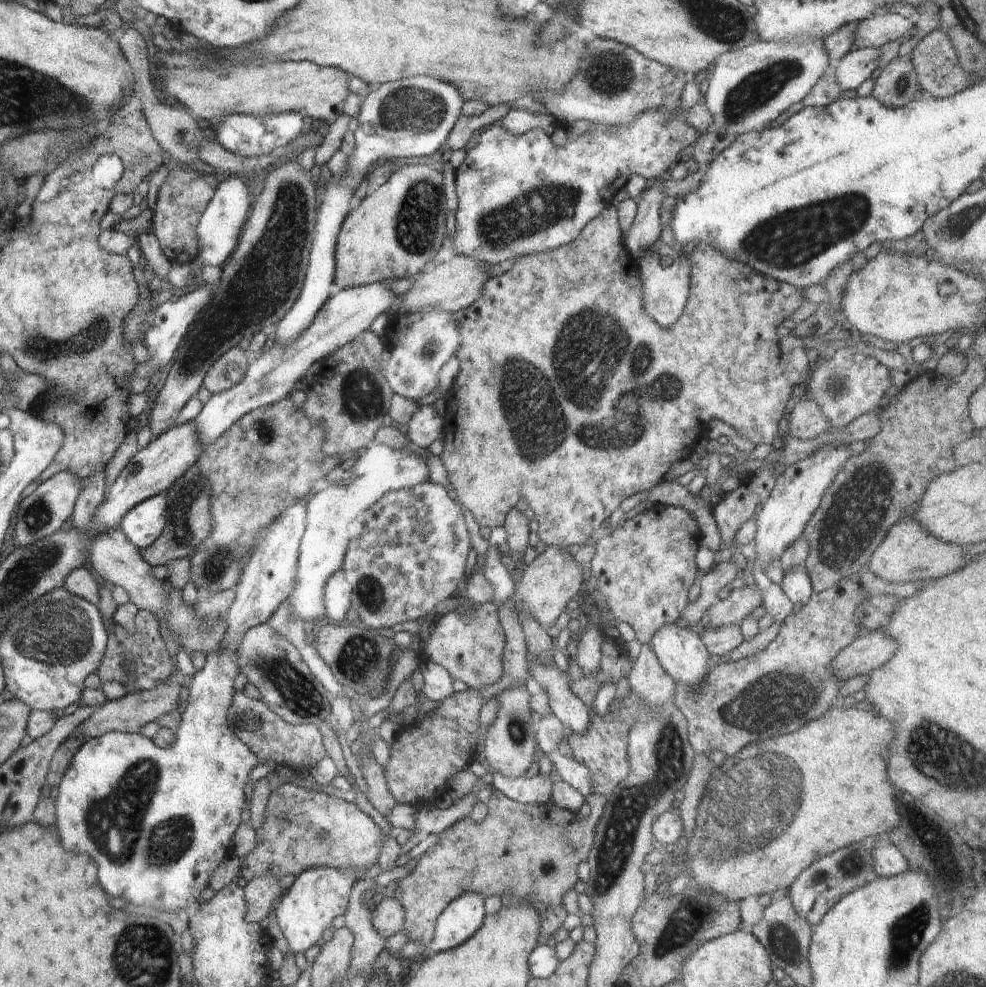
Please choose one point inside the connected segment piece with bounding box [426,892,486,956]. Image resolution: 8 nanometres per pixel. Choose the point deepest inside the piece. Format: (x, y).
(463, 917)

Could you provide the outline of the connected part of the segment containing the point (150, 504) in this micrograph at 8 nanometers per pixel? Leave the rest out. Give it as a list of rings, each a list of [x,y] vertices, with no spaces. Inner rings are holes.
[[[163,493],[142,500],[120,520],[119,529],[138,549],[151,545],[165,525],[166,496]]]

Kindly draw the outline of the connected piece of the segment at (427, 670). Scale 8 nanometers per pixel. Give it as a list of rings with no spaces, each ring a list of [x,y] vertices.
[[[432,661],[422,664],[419,668],[423,674],[424,703],[435,705],[446,700],[452,693],[453,678],[450,673],[439,664]]]

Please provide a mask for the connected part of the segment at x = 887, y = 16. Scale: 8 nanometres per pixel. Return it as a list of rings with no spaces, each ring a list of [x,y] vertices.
[[[878,12],[872,17],[860,21],[854,30],[854,44],[858,48],[880,48],[887,42],[903,39],[915,18],[905,18],[897,13]]]

